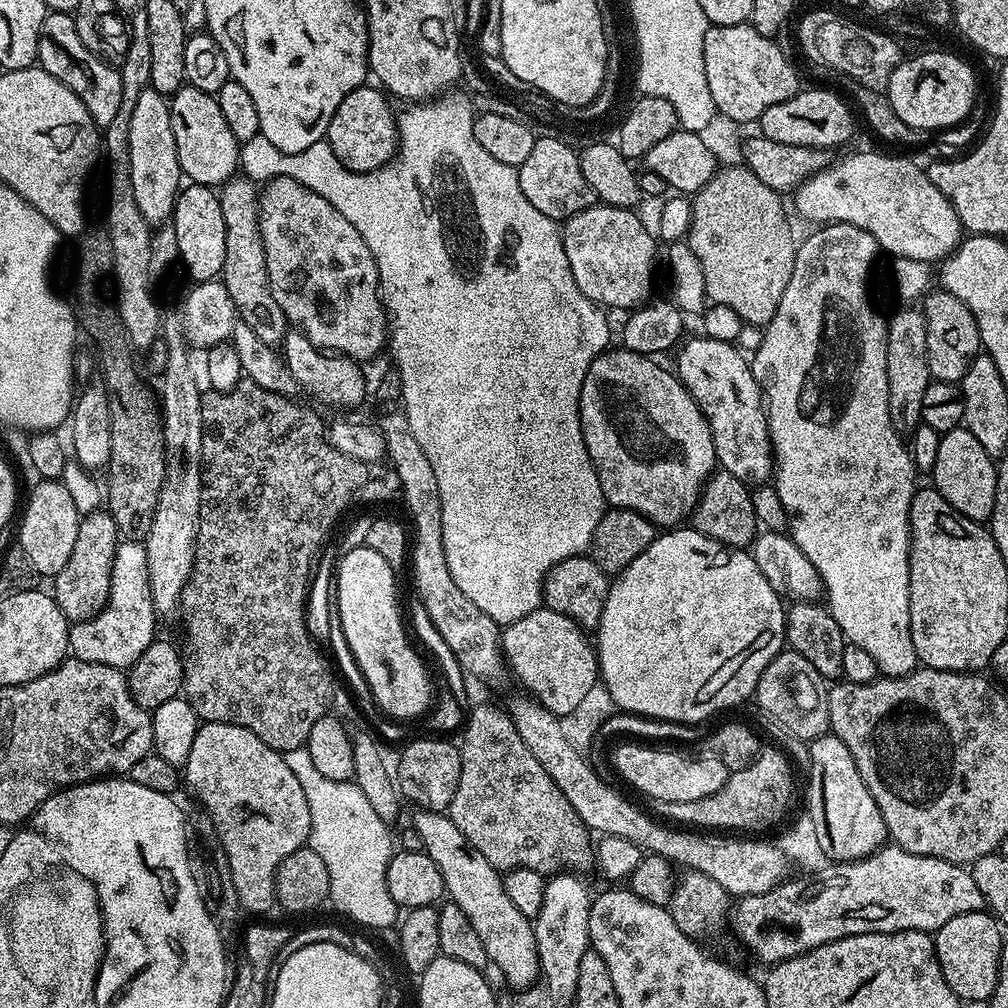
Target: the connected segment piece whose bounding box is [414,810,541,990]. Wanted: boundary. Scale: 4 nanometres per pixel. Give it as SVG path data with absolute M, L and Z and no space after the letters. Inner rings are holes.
M420 810L414 821L414 827L422 836L423 851L438 866L442 874L442 882L447 899L466 913L478 938L482 938L482 946L486 946L486 954L490 963L502 970L505 985L527 989L537 983L540 973L539 954L535 944L533 921L510 902L504 889L501 873L482 854L473 852L464 835L454 826L454 822L444 812Z

